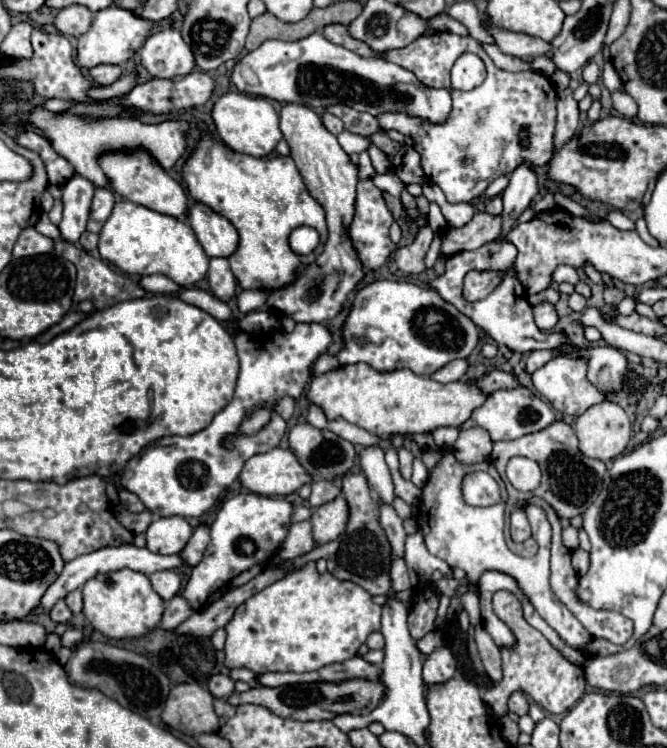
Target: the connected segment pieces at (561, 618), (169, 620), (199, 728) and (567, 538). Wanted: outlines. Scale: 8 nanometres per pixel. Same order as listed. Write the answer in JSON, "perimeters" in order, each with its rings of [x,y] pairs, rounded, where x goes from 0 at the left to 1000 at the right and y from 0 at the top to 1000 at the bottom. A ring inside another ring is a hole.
{"perimeters":[[[[666,604],[660,618],[651,626],[645,626],[642,642],[633,650],[633,668],[630,668],[630,684],[627,684],[627,706],[636,717],[639,733],[651,743],[657,743],[669,754],[675,754],[678,759],[693,759],[699,765],[699,773],[711,781],[717,781],[720,770],[732,762],[756,765],[756,767],[768,770],[777,778],[780,789],[792,797],[792,802],[798,805],[804,818],[828,840],[834,840],[834,845],[849,856],[849,861],[873,869],[888,856],[888,850],[861,826],[861,821],[828,794],[825,781],[822,781],[822,770],[825,770],[825,701],[819,695],[819,687],[807,676],[789,679],[789,687],[792,687],[795,701],[798,701],[798,719],[810,730],[807,741],[798,746],[783,746],[783,743],[768,741],[756,725],[759,674],[744,674],[744,676],[732,676],[732,679],[711,679],[711,676],[696,674],[696,668],[693,668],[693,639],[711,628],[726,628],[744,639],[744,626],[735,618],[720,618],[714,623],[690,623],[690,618],[684,618],[678,604]]],[[[261,797],[255,805],[249,805],[249,818],[243,824],[240,837],[249,842],[261,842],[264,837],[270,837],[270,832],[285,826],[288,821],[291,816],[288,810],[282,810],[282,802],[276,797]]],[[[267,914],[252,928],[243,965],[267,979],[327,979],[327,957],[318,939],[321,930],[300,914]]],[[[852,703],[852,706],[846,706],[846,711],[843,711],[843,719],[846,719],[846,730],[849,730],[849,733],[855,733],[855,735],[867,733],[867,709],[864,709],[861,703]]]]}

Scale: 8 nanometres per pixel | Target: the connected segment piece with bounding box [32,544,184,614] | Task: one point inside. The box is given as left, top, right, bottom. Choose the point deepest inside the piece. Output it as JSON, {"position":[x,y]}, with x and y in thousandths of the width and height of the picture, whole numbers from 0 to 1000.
{"position":[112,766]}

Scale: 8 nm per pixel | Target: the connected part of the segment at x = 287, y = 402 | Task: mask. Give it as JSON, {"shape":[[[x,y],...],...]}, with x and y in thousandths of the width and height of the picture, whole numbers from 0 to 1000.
{"shape":[[[432,529],[420,532],[420,535],[414,537],[414,551],[417,551],[426,561],[432,561],[432,559],[438,556],[438,551],[441,551],[441,535],[432,532]]]}

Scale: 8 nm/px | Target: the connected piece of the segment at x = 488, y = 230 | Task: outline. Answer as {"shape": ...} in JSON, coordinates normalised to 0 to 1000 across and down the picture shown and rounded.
{"shape":[[[732,283],[711,286],[708,297],[693,305],[672,305],[663,318],[663,342],[681,342],[696,334],[714,334],[753,313],[753,289]]]}

